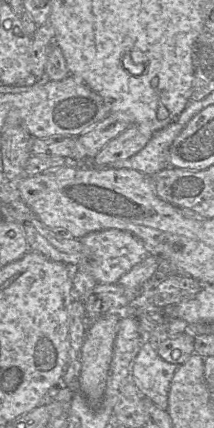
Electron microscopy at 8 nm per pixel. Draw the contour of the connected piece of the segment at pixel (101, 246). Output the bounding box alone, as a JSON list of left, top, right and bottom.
[77,230,151,284]

